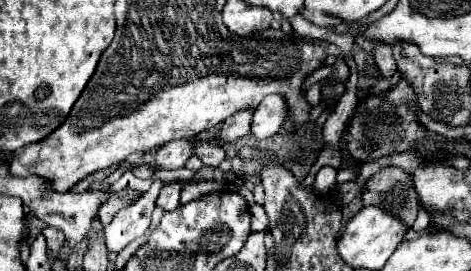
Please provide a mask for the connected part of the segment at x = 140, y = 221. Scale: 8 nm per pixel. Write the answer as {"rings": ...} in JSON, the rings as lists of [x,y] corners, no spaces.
{"rings":[[[155,181],[147,193],[143,193],[135,203],[123,207],[113,217],[113,221],[105,227],[105,243],[109,253],[119,253],[133,239],[141,237],[147,231],[159,191],[161,191],[161,181]]]}

